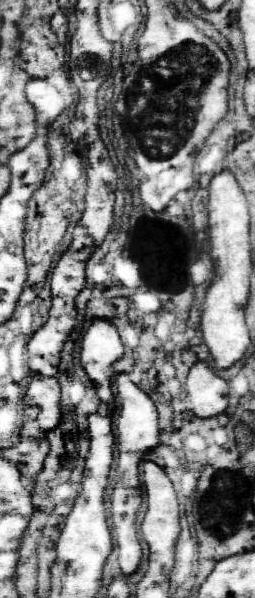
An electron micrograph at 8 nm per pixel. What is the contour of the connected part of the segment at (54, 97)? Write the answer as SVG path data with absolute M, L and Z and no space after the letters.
M30 79L26 83L26 99L32 107L36 107L38 125L52 123L64 109L62 95L44 79Z

